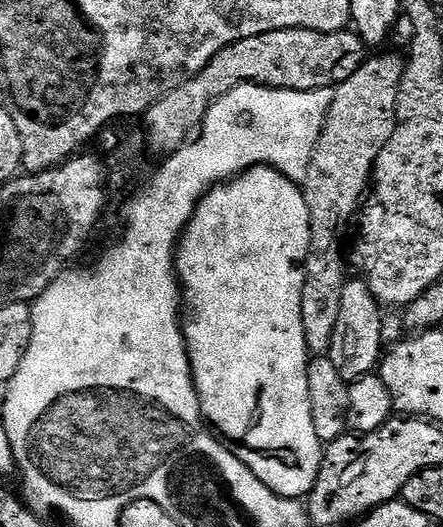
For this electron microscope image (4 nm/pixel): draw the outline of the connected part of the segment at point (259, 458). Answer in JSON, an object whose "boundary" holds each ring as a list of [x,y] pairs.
{"boundary":[[[252,167],[234,179],[216,184],[204,196],[203,201],[197,205],[188,228],[180,238],[180,246],[176,254],[176,273],[182,288],[182,303],[187,311],[182,319],[184,340],[188,346],[192,379],[196,383],[204,422],[209,428],[219,432],[219,442],[233,451],[238,461],[248,466],[250,473],[254,473],[254,477],[258,477],[262,485],[266,485],[276,495],[299,500],[303,500],[314,489],[320,463],[324,460],[320,438],[318,433],[314,433],[314,417],[310,413],[310,381],[308,380],[310,352],[302,329],[302,285],[304,266],[308,264],[310,253],[311,232],[310,209],[306,209],[306,197],[301,184],[290,181],[281,171],[275,171],[273,167]]]}

